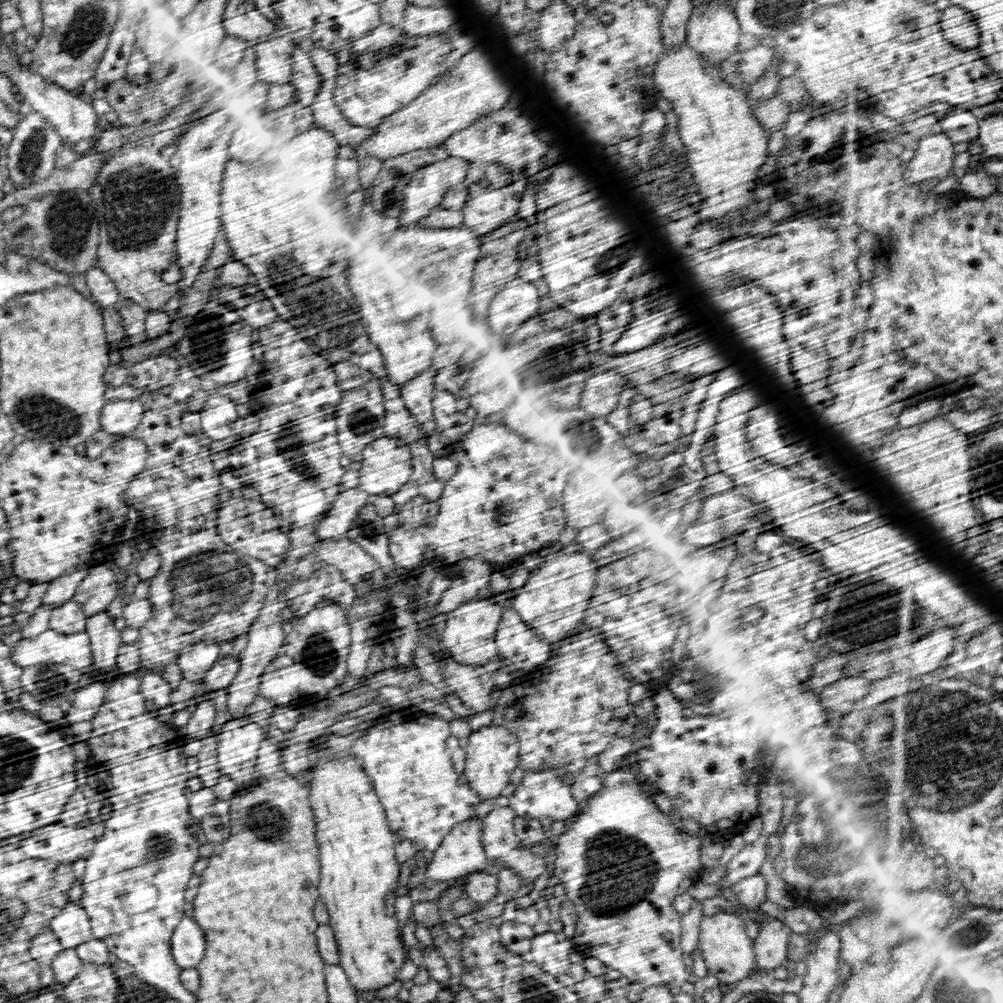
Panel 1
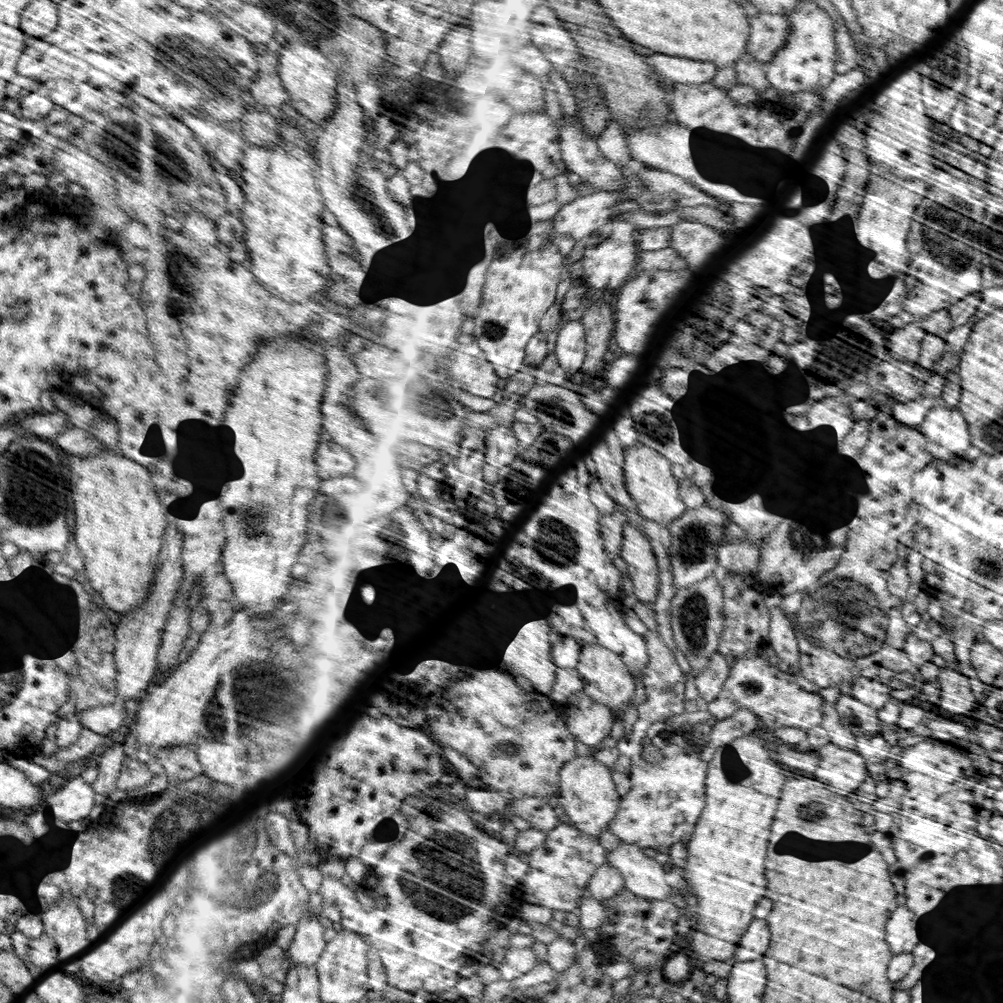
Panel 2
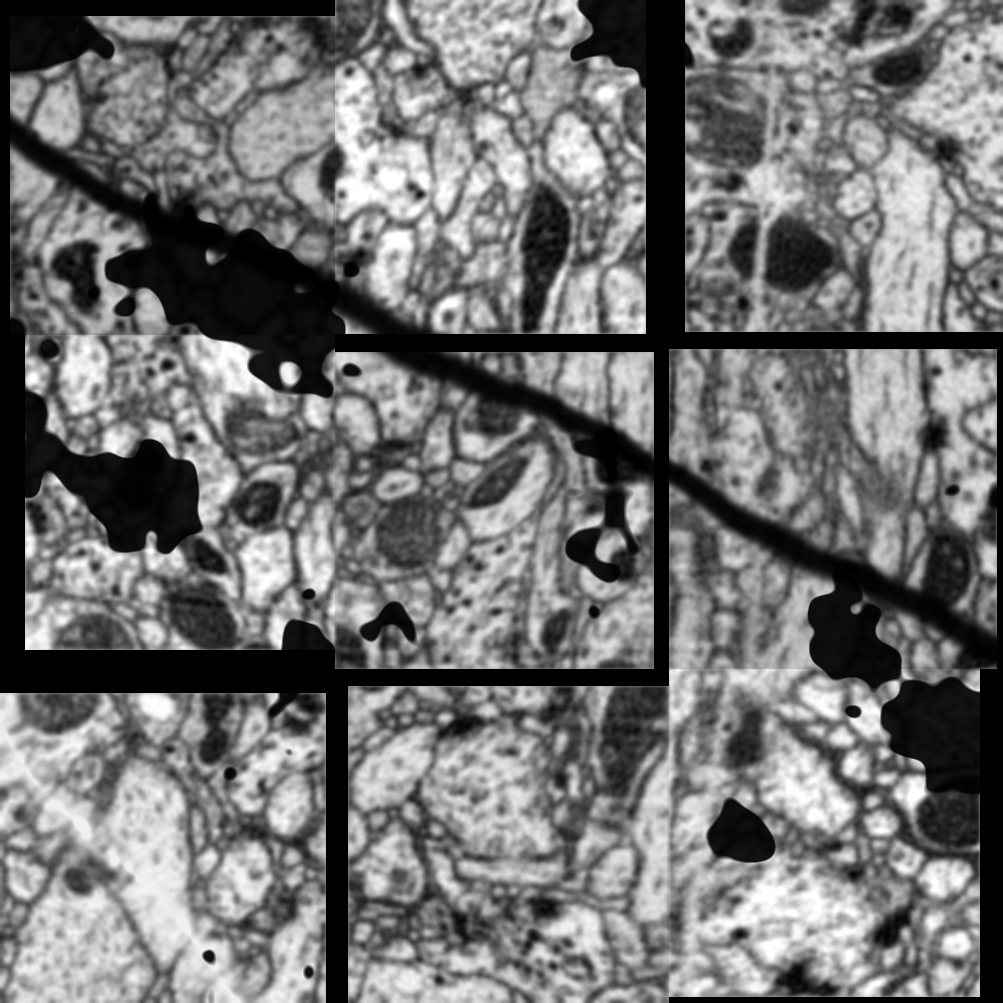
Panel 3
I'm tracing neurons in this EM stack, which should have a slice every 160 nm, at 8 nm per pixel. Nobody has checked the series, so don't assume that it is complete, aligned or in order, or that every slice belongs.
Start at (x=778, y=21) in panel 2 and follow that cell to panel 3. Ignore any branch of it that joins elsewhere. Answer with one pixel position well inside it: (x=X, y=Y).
(x=190, y=181)

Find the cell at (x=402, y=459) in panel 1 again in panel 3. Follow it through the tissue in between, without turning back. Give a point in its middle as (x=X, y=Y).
(x=265, y=562)

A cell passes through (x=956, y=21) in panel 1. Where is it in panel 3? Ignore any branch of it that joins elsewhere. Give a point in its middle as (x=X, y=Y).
(x=866, y=142)

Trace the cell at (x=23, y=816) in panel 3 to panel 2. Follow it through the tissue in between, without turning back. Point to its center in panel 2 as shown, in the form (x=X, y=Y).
(x=862, y=720)

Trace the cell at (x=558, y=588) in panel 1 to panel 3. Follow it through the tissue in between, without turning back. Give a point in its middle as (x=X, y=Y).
(x=384, y=778)

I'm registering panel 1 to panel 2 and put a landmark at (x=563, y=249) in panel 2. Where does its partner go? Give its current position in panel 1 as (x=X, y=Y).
(x=539, y=196)

